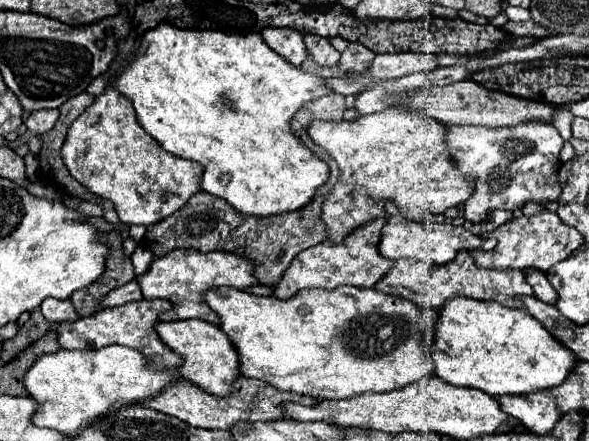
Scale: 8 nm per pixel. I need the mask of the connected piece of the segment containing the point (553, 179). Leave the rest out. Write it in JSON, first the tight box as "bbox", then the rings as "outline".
{"bbox":[448,122,564,224],"outline":[[[528,122],[510,128],[448,126],[448,144],[458,170],[476,180],[474,194],[464,204],[468,222],[478,224],[492,210],[520,210],[526,202],[556,202],[562,194],[558,168],[564,140],[550,124]]]}

